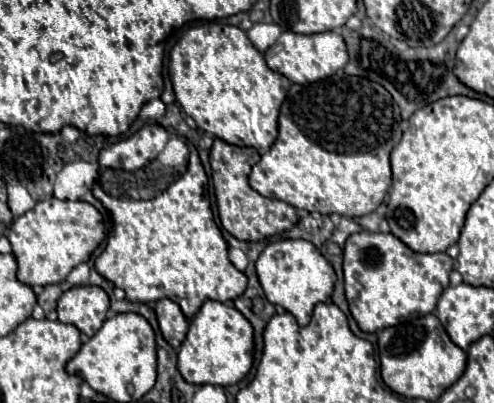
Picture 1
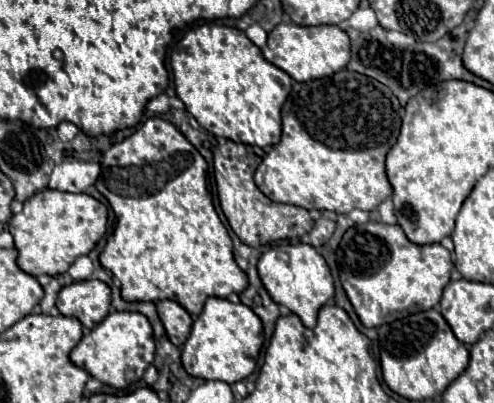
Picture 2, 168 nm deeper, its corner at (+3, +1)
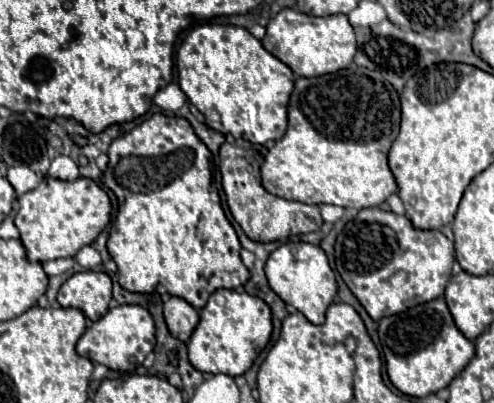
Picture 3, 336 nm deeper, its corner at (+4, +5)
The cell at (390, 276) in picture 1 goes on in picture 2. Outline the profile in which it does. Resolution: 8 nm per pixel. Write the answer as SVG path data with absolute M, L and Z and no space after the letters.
M367 222L367 224L355 224L351 226L339 244L337 250L337 264L339 264L339 278L342 287L345 288L357 316L367 328L377 328L385 322L385 316L391 312L401 312L411 306L419 306L421 310L435 308L441 300L443 288L447 286L453 270L451 252L443 248L441 244L413 244L399 224L389 226L383 222Z

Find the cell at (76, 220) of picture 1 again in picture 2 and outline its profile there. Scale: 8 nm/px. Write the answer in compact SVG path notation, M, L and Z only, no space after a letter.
M41 190L25 200L23 210L13 214L7 224L19 250L17 264L31 276L63 274L75 258L89 254L107 228L107 206L89 194L69 194L59 190Z

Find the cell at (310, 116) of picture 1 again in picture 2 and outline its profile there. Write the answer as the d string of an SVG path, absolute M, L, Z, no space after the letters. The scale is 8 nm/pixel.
M351 70L303 84L293 82L281 116L281 140L255 172L255 184L267 198L347 214L353 208L371 212L391 196L385 156L397 142L401 116L399 100L385 84Z

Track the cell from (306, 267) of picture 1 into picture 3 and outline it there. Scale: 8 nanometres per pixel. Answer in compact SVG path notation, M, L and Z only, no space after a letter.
M288 242L278 246L266 260L266 278L270 288L274 288L274 292L278 292L286 304L292 304L312 324L324 322L326 308L332 304L338 290L324 250L308 242Z

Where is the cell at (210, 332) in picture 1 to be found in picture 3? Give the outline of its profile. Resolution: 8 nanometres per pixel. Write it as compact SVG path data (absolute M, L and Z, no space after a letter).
M220 288L208 298L206 306L200 312L200 322L190 336L190 364L194 364L194 368L198 368L200 372L208 374L240 376L252 366L256 356L264 350L264 346L270 340L270 334L272 314L264 300L250 296L246 292Z

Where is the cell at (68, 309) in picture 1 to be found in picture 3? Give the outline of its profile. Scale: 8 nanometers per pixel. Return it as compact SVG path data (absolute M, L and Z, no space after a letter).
M76 272L68 278L60 292L58 302L62 308L78 308L88 320L98 320L106 314L112 300L112 280L104 272Z

